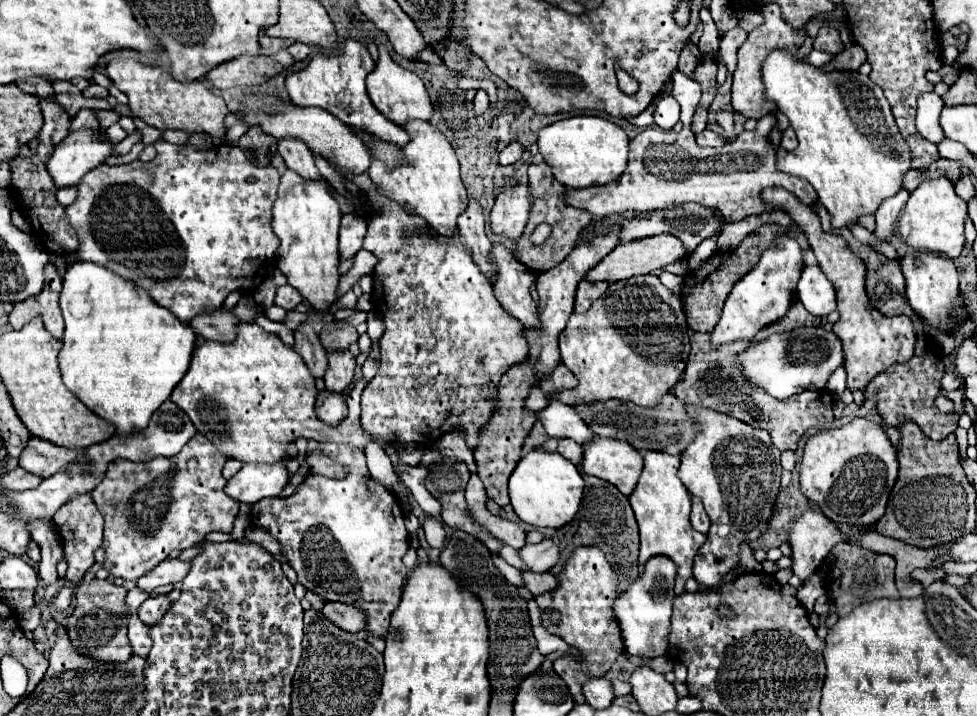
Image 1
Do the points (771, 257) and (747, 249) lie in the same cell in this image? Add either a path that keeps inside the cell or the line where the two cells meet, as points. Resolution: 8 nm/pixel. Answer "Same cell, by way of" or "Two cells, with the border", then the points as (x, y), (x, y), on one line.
Two cells, with the border (717, 323), (723, 310), (724, 302), (734, 284), (742, 276), (750, 272), (758, 263), (761, 253), (770, 246), (771, 241), (776, 236), (791, 232)

